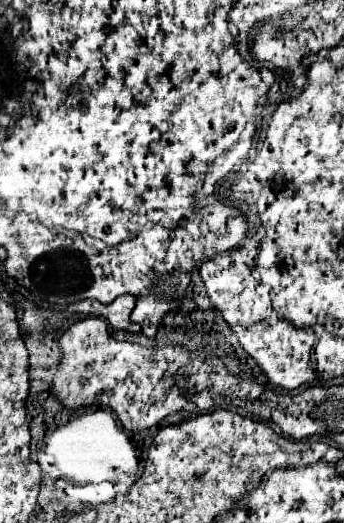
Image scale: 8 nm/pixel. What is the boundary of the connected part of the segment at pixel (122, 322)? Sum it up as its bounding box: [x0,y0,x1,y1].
[96,294,140,332]

